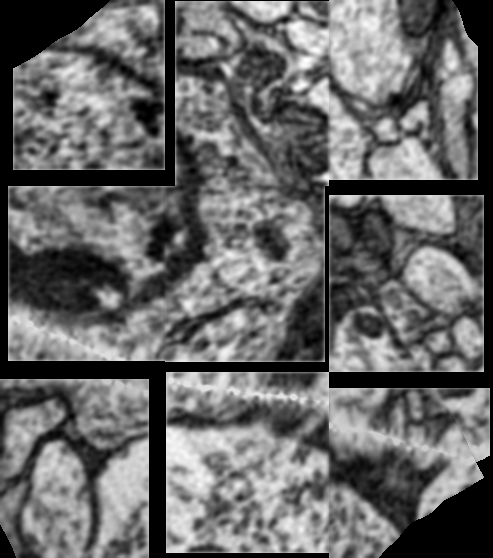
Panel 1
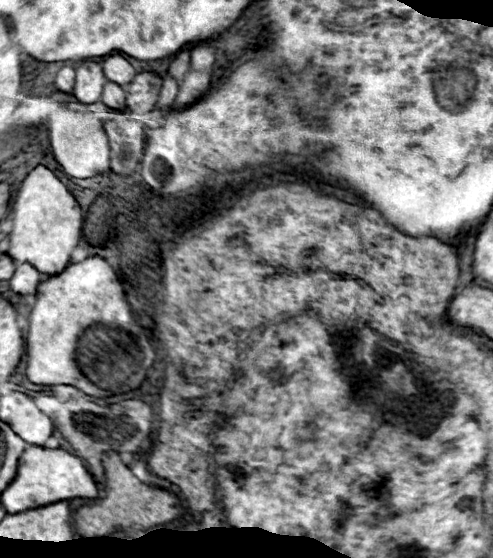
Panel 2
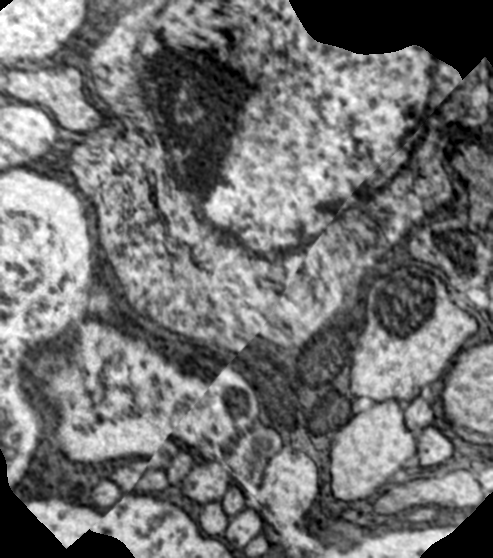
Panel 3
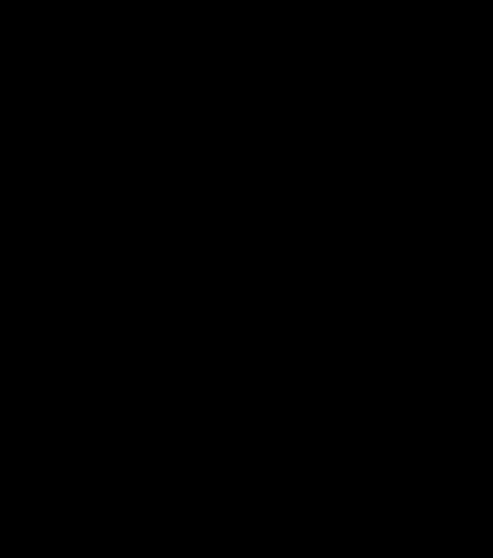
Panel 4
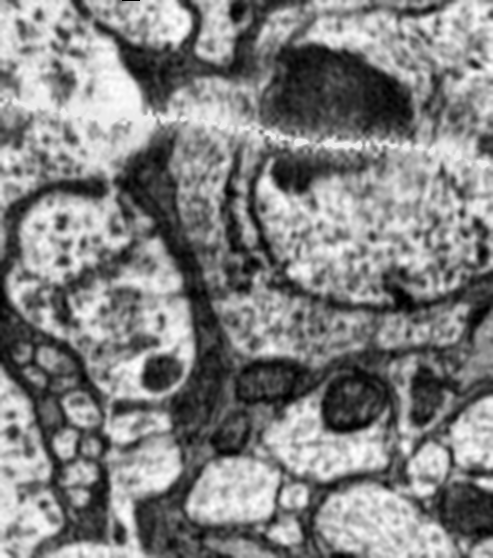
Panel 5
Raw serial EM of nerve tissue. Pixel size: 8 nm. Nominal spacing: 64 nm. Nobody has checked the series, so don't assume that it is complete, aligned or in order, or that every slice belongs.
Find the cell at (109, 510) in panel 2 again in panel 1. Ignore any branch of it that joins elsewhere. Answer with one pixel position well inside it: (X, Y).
(198, 6)

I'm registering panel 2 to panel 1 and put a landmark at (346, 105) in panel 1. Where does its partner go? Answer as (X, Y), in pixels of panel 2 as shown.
(30, 327)

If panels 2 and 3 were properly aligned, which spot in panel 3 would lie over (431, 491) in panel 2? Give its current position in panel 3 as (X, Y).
(248, 12)

